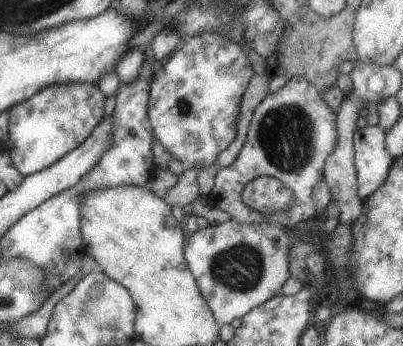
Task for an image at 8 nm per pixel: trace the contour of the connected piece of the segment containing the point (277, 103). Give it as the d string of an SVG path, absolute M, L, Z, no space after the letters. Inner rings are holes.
M292 76L287 79L277 92L267 94L255 107L248 127L247 140L245 140L235 160L225 166L225 168L217 170L213 187L207 195L208 203L227 213L230 219L237 223L263 223L267 221L269 223L277 222L283 227L295 227L300 221L306 222L308 219L322 217L325 212L318 214L317 210L315 210L316 207L312 198L313 188L322 178L324 162L327 156L335 149L335 144L336 114L328 108L319 92L309 82L306 82L305 78ZM256 177L272 177L281 182L286 189L291 190L294 202L291 203L289 209L284 212L281 210L270 215L263 215L245 206L241 201L240 193L243 186L247 182L253 181Z

